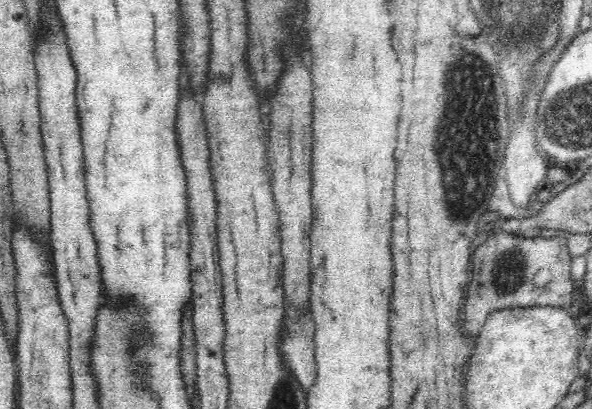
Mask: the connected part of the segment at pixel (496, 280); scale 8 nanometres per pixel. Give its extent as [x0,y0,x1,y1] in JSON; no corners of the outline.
[460,231,575,347]

